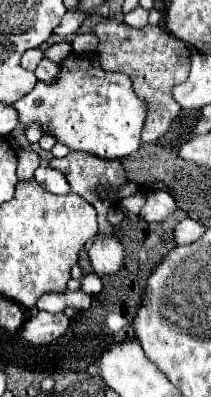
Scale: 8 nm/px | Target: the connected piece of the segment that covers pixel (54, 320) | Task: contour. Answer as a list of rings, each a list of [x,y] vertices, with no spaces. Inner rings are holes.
[[[39,312],[35,314],[21,330],[21,340],[33,346],[45,346],[65,334],[69,326],[69,318],[63,314]]]

